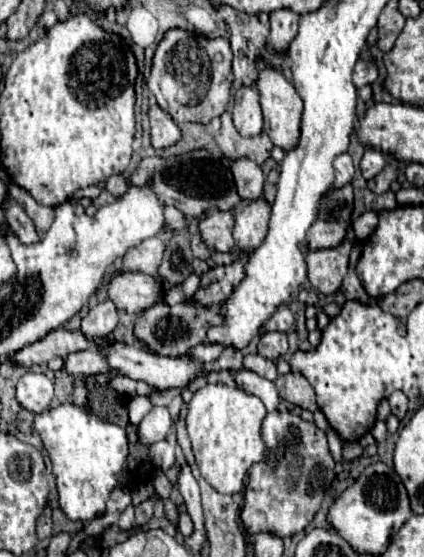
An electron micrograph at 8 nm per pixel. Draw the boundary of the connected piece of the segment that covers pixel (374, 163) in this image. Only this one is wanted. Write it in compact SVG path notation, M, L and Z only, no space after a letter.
M366 148L364 156L362 156L362 160L360 160L362 176L364 176L366 180L374 178L386 164L388 164L388 160L386 160L386 154L384 154L384 152L380 152L380 150L376 150L376 148Z

